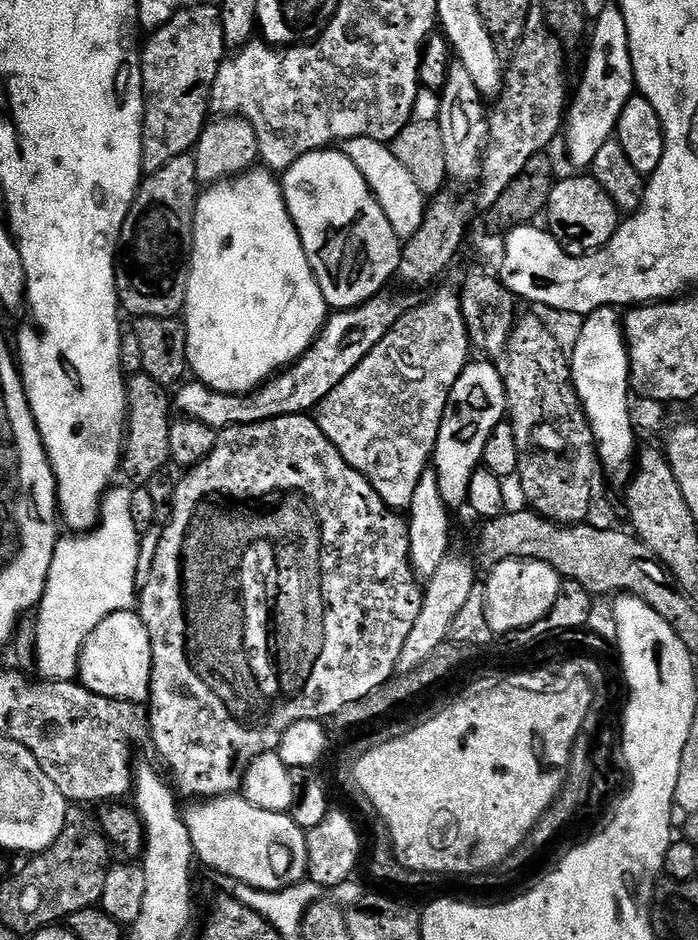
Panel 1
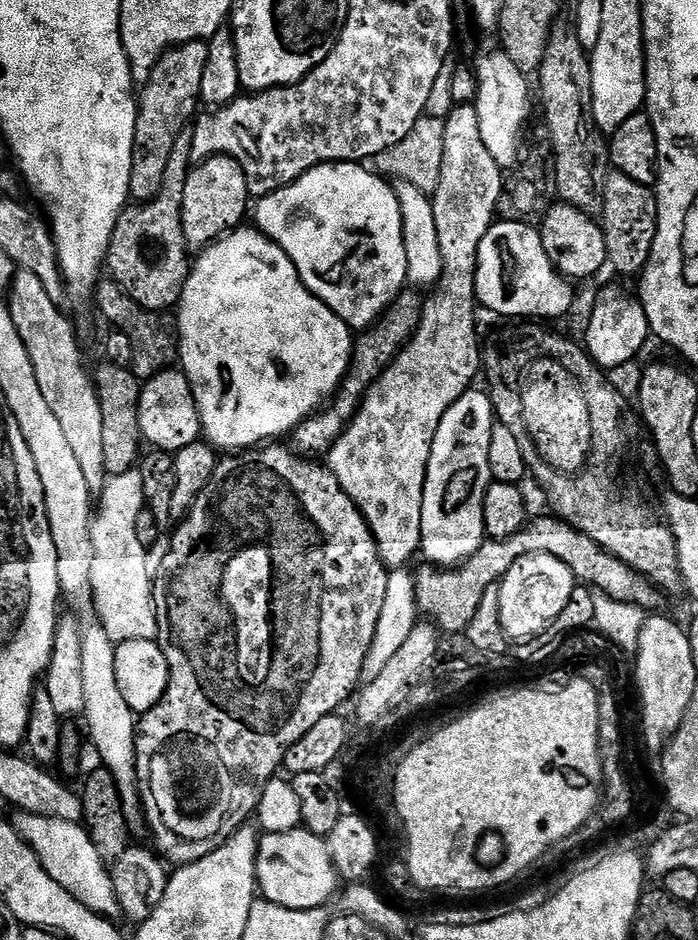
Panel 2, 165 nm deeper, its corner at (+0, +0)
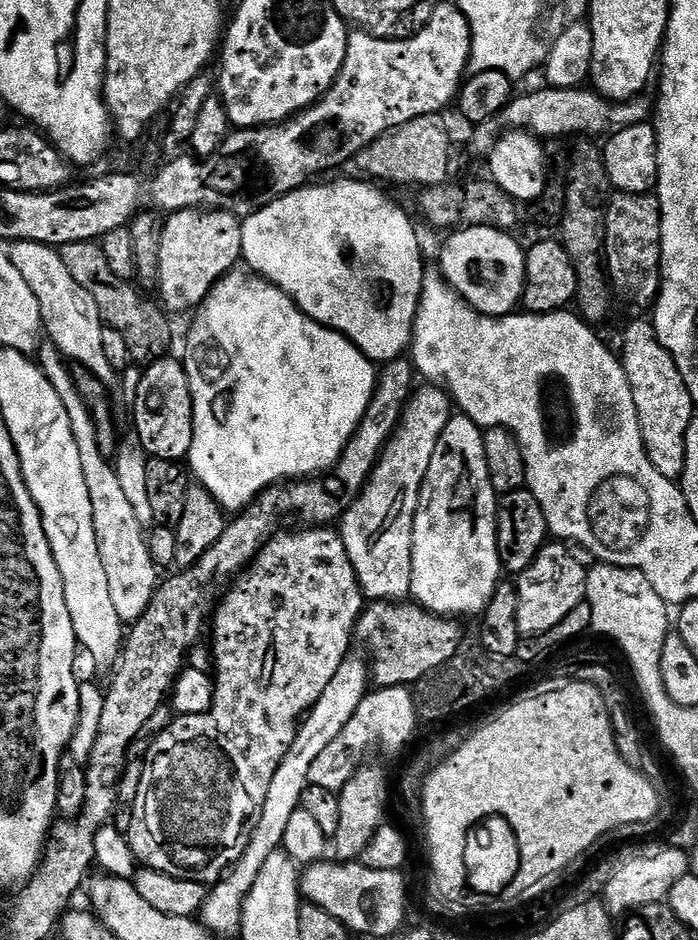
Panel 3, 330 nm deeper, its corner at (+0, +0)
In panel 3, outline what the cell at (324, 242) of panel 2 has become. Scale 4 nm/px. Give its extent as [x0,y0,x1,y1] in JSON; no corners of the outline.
[242,180,426,362]

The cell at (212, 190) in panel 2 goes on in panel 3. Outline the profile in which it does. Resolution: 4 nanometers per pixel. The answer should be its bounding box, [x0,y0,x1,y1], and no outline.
[158,206,244,313]

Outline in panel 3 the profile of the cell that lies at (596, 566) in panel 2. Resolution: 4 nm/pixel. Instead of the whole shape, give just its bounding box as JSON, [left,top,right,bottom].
[355,600,464,688]

